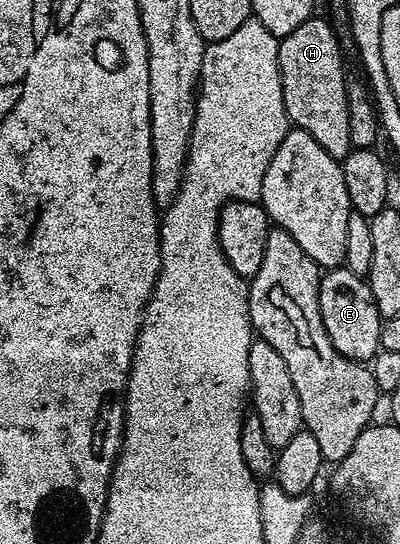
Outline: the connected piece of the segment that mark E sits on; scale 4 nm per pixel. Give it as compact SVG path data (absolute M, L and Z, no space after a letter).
M333 268L322 273L319 308L327 336L344 358L350 358L352 362L368 363L377 355L381 349L383 319L368 281L362 275L344 268Z

